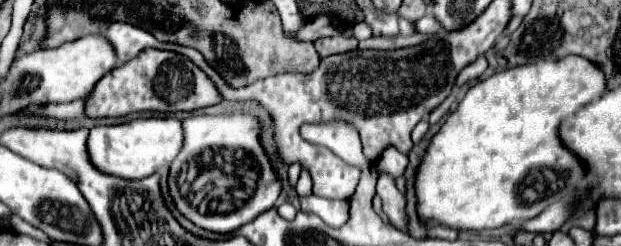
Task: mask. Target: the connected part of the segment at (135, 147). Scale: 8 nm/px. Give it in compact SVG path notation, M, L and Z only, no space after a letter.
M176 118L132 120L118 126L94 126L88 134L88 160L102 174L124 180L140 180L154 172L166 172L182 146L182 124Z

